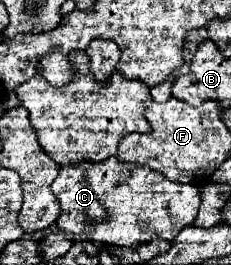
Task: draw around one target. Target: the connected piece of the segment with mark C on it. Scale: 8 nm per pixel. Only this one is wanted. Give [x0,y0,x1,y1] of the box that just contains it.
[52,156,200,248]

